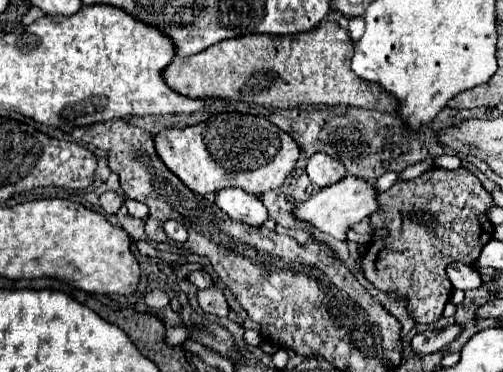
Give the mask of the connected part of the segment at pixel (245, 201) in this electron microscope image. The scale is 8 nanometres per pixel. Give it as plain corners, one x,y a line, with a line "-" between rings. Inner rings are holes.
222,189
216,193
216,205
230,217
254,227
260,227
268,219
268,211
258,195
244,189

